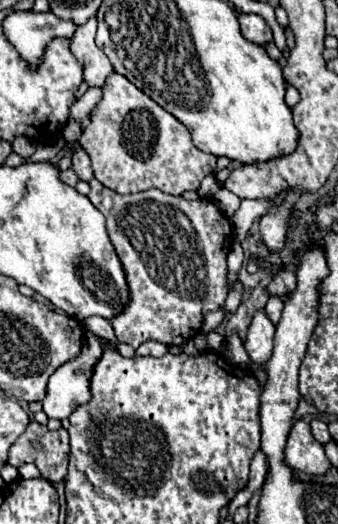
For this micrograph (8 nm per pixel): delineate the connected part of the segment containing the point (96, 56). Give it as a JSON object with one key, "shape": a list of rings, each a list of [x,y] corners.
{"shape":[[[92,16],[86,24],[82,24],[74,36],[70,50],[78,58],[78,62],[84,66],[84,80],[90,86],[104,86],[104,80],[114,72],[110,60],[104,56],[104,52],[94,44],[96,36],[96,16]]]}

